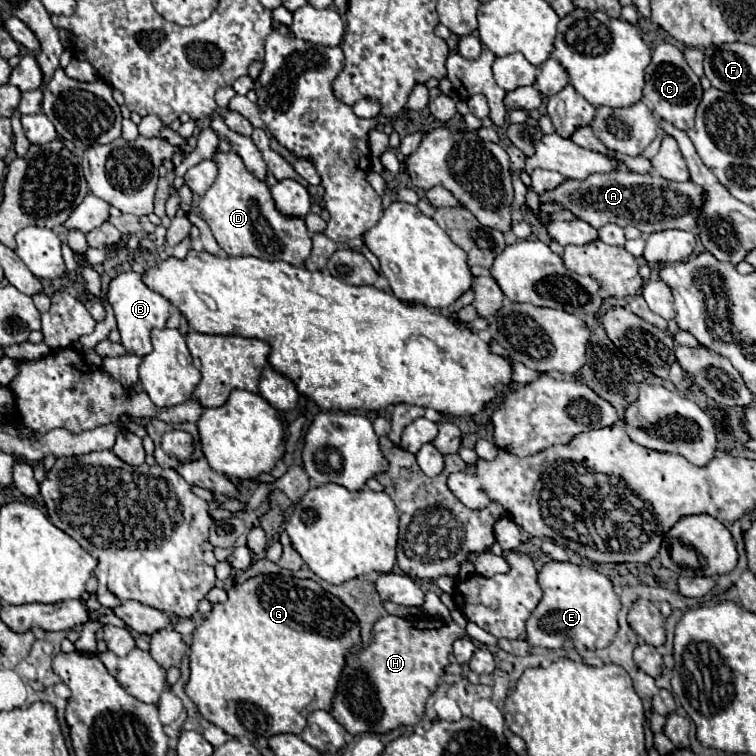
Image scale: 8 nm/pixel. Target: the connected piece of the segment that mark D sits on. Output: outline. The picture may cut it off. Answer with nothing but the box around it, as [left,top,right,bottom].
[200,151,312,267]

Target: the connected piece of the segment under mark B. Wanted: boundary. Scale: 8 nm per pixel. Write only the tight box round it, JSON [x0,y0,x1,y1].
[106,271,170,355]

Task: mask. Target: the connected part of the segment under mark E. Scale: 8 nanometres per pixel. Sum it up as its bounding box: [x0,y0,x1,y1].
[526,561,620,649]

